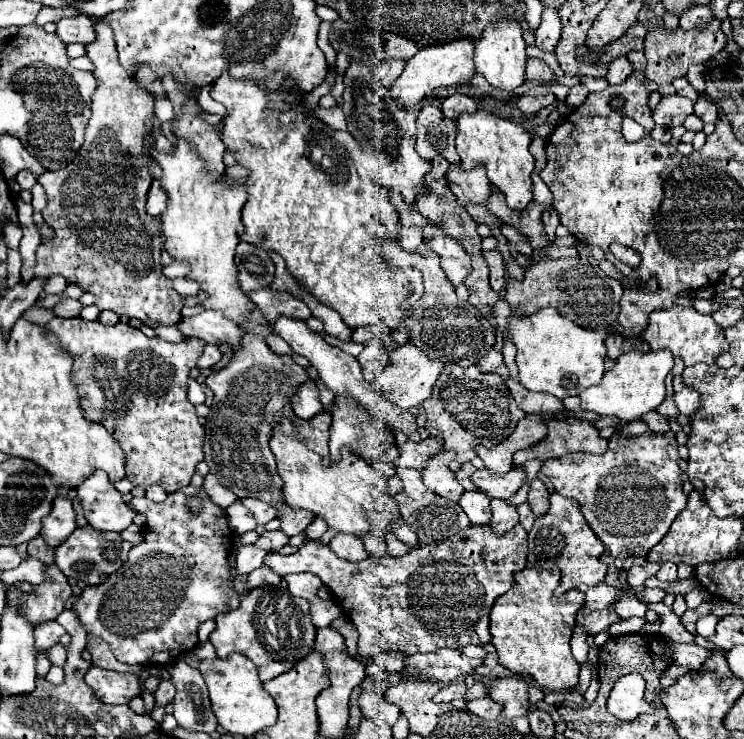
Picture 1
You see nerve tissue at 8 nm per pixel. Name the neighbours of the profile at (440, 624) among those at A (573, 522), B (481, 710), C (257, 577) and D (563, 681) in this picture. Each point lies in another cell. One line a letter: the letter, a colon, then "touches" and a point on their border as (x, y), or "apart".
A: touches (527, 548)
B: apart
C: touches (272, 570)
D: touches (497, 598)

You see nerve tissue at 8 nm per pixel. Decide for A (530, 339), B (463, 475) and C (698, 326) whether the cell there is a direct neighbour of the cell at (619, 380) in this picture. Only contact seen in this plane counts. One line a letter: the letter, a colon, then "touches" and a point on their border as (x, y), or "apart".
A: touches (594, 385)
B: apart
C: touches (664, 349)

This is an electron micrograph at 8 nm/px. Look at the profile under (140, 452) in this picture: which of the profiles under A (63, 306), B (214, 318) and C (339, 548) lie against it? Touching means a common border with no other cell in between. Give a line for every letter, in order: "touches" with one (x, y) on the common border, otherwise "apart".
A: touches (65, 317)
B: touches (197, 338)
C: apart

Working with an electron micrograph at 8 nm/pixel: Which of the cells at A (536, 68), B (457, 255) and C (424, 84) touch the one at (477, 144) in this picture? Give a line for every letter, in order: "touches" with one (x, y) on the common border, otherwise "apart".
A: apart
B: apart
C: apart

